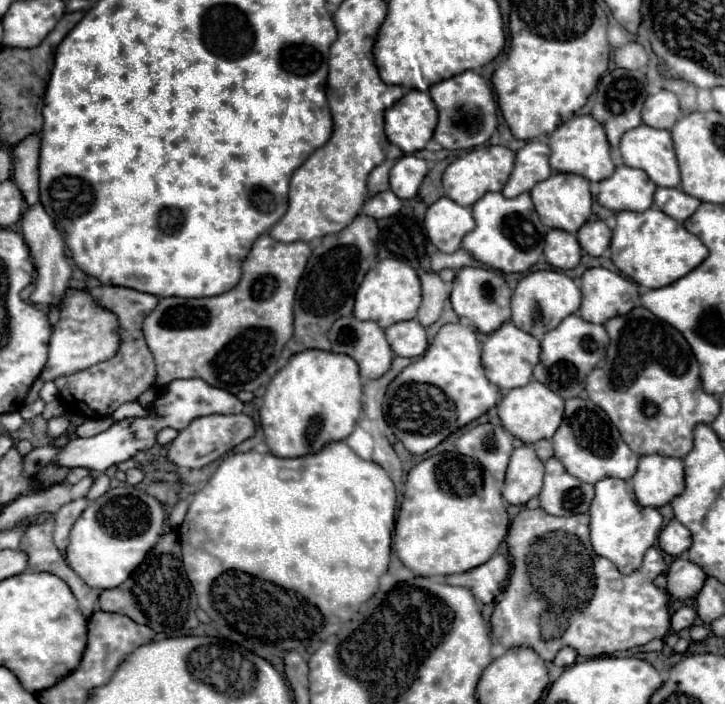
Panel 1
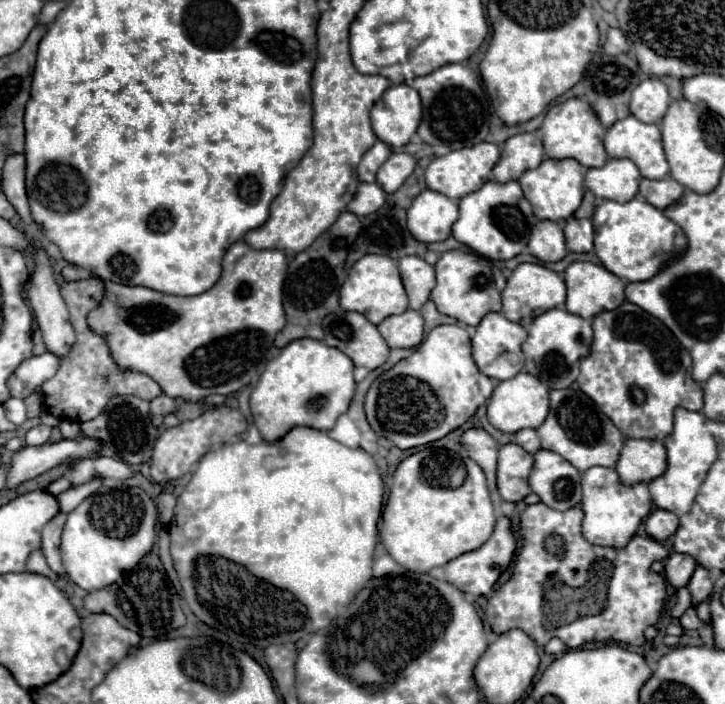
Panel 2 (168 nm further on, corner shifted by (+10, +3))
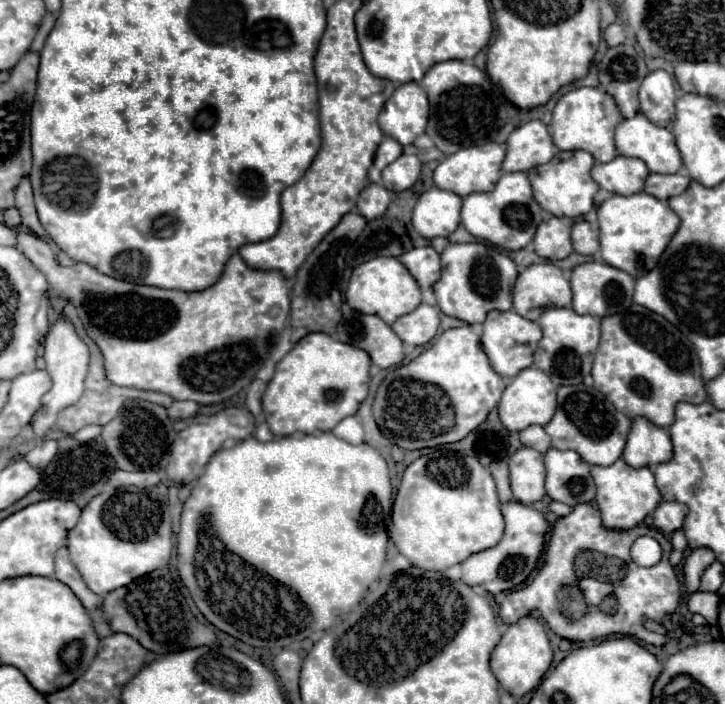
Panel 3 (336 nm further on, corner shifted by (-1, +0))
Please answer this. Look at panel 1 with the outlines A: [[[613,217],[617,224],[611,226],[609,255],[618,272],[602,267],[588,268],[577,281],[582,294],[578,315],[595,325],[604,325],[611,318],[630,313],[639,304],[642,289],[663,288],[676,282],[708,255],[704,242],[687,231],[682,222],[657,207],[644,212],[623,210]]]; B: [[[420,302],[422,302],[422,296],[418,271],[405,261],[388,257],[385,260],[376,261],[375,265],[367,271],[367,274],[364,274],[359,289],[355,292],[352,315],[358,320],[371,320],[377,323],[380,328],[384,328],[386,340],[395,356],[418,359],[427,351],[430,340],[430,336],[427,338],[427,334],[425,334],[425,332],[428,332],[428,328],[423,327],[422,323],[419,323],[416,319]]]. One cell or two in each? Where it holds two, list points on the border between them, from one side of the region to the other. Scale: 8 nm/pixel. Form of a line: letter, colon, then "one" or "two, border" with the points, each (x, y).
A: two, border (617, 272), (632, 279), (641, 289)
B: two, border (415, 319), (396, 321), (384, 329)

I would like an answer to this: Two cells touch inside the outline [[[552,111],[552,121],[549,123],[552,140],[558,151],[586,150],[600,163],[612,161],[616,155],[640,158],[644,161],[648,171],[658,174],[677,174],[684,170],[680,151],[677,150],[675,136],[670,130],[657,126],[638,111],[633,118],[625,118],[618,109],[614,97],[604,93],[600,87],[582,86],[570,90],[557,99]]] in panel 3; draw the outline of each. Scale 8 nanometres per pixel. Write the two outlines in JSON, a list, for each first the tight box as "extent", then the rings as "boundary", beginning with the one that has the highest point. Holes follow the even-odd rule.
[{"extent":[549,86,623,161],"boundary":[[[582,86],[562,94],[557,100],[549,127],[558,151],[586,150],[594,156],[595,161],[612,161],[618,155],[615,130],[623,119],[614,97],[604,93],[600,87]]]},{"extent":[615,111,684,174],"boundary":[[[640,111],[633,118],[625,118],[618,123],[615,130],[615,145],[618,155],[640,158],[651,173],[677,174],[684,170],[674,134],[670,130],[650,122]]]}]

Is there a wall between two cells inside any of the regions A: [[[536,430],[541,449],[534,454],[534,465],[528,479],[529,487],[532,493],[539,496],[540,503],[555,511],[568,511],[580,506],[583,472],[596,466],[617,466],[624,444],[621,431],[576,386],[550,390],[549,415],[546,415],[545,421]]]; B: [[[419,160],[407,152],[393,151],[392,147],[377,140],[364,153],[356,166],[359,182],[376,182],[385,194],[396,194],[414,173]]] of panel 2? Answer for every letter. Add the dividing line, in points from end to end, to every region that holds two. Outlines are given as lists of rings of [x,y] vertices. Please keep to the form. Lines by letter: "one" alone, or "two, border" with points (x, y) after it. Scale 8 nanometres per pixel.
A: two, border (541, 448), (560, 454), (582, 473)
B: two, border (393, 151), (378, 167), (375, 175), (376, 181)

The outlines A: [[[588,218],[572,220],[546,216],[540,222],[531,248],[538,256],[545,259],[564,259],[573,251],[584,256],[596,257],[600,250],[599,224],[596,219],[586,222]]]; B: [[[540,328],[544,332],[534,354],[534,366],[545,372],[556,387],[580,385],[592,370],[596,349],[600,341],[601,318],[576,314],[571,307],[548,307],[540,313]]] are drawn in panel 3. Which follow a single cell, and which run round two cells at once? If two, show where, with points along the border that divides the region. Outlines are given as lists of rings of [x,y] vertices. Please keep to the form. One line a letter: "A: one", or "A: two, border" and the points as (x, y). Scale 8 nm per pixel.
A: two, border (572, 222), (570, 225), (570, 241), (573, 250)
B: one

